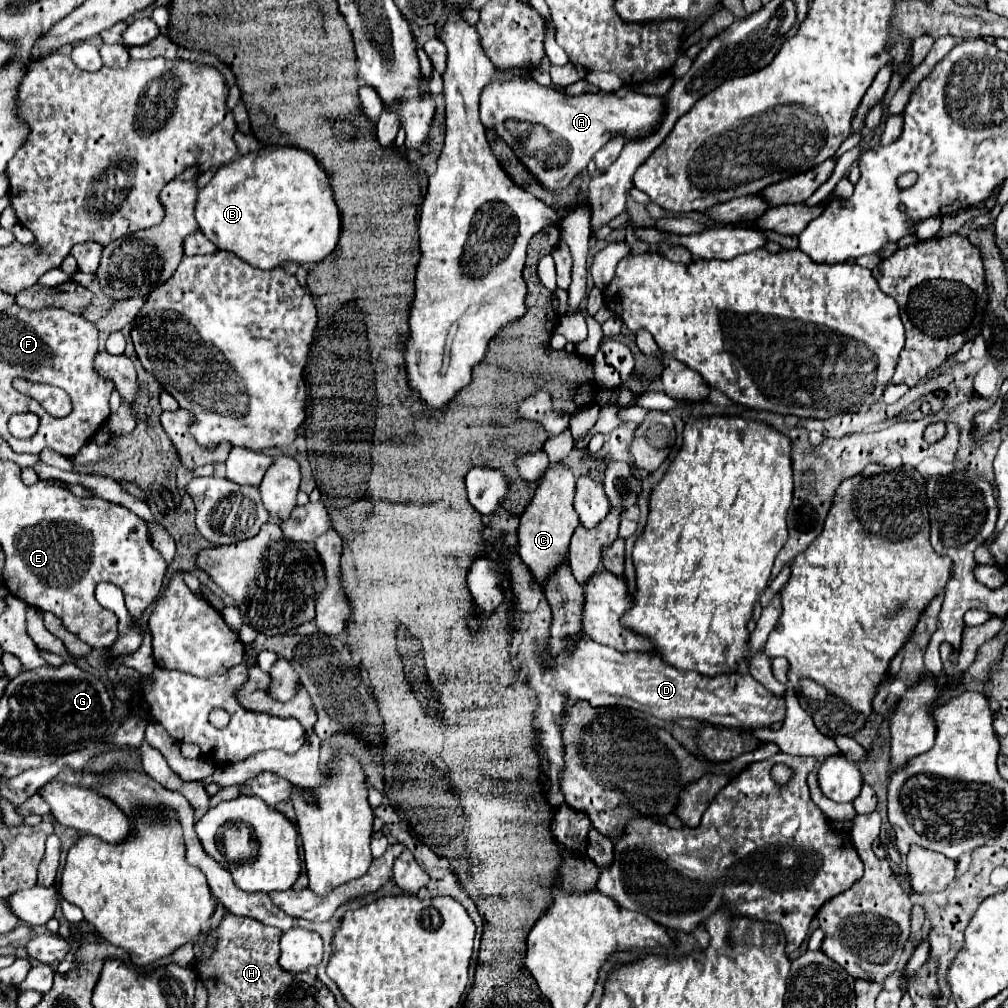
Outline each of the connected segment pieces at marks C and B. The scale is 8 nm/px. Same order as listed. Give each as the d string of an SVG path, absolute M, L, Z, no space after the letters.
M562 461L550 463L542 473L542 477L538 479L538 487L530 503L520 515L518 553L540 587L544 587L544 579L548 579L548 575L552 575L552 571L556 571L556 567L560 567L560 563L566 559L570 537L576 525L580 525L580 519L572 505L574 485L576 485L576 477L572 475L570 467L566 467Z
M266 145L246 155L238 155L230 165L220 167L212 181L198 193L196 221L200 231L218 247L236 253L258 269L274 269L288 261L314 265L330 255L340 237L340 211L330 189L328 175L316 159L294 147Z

